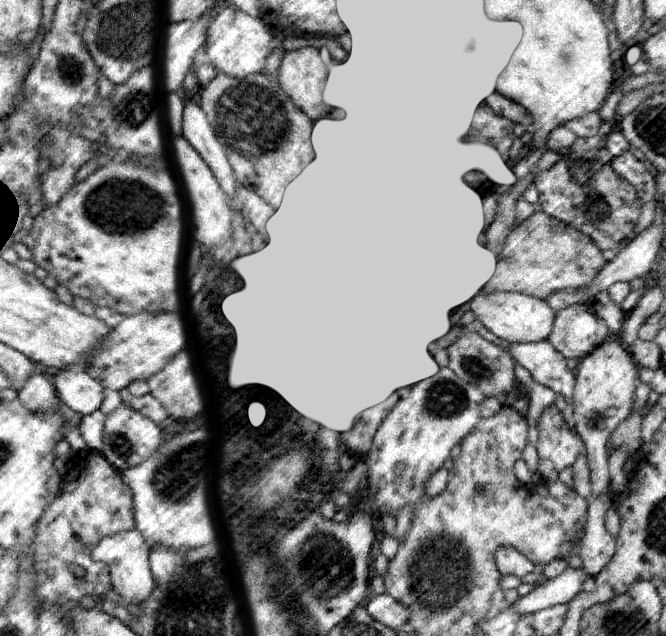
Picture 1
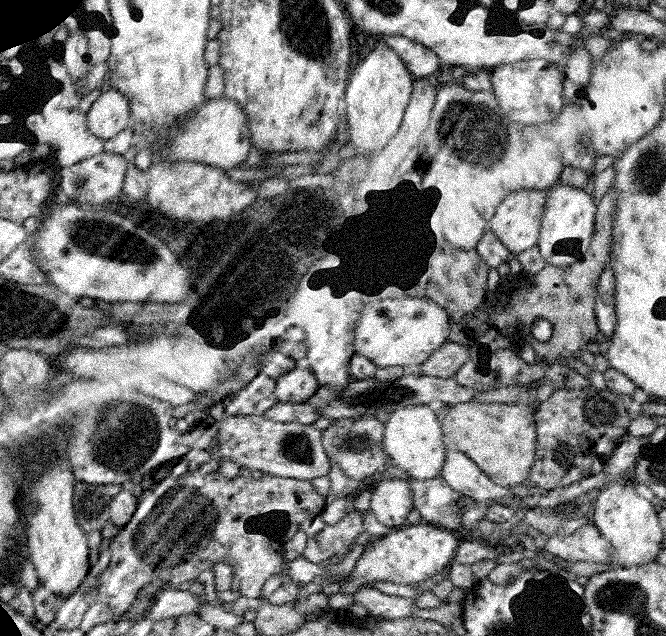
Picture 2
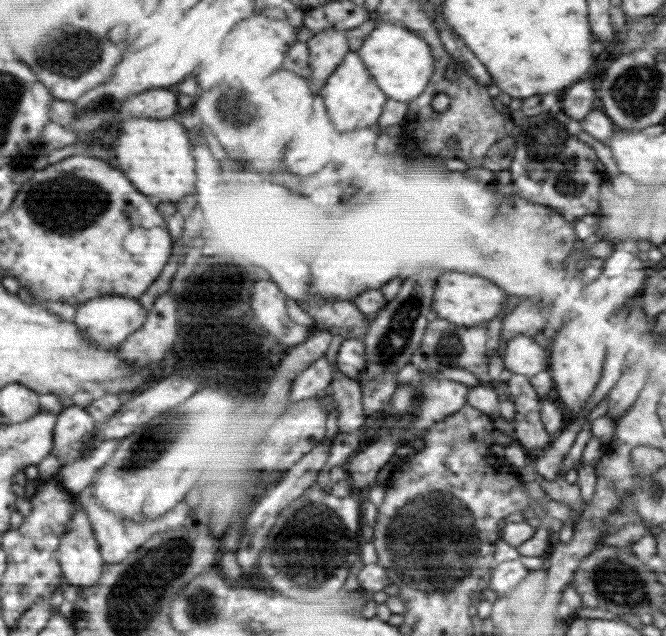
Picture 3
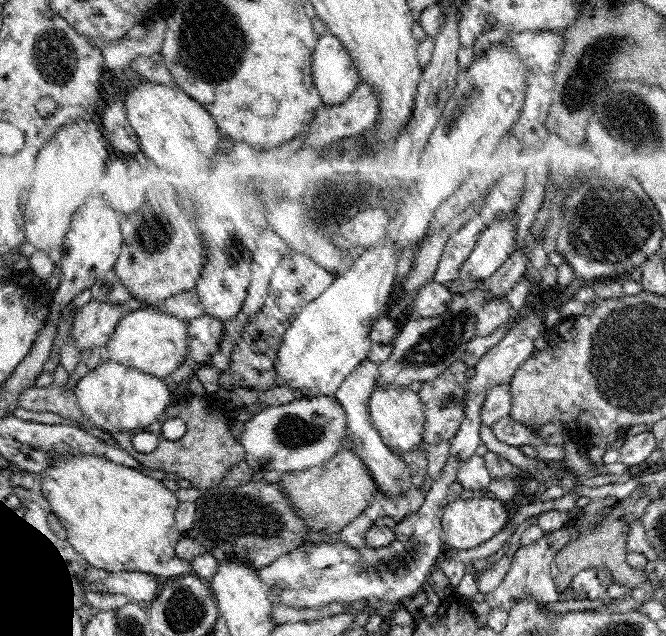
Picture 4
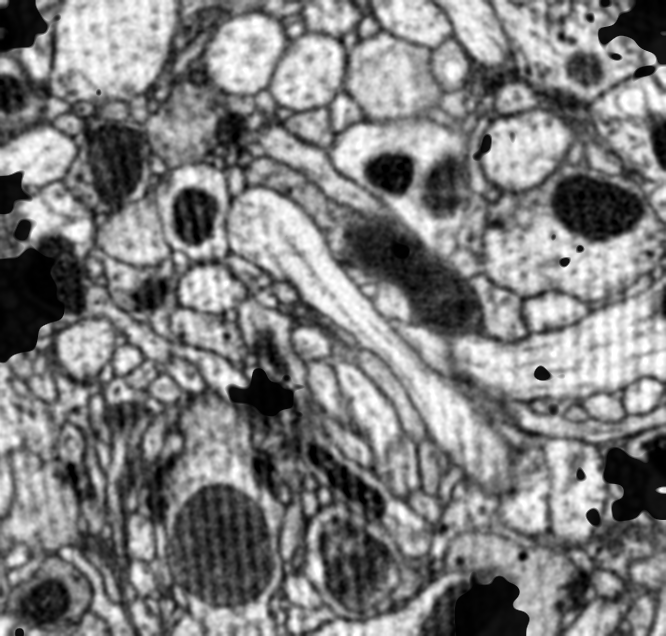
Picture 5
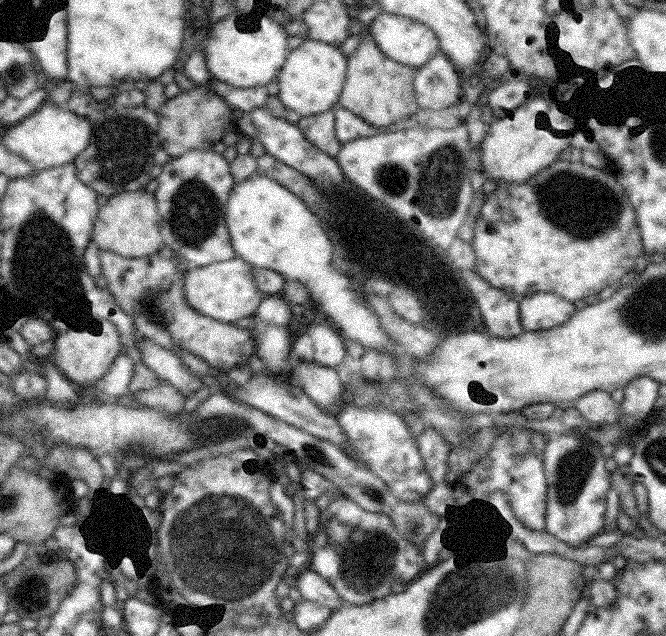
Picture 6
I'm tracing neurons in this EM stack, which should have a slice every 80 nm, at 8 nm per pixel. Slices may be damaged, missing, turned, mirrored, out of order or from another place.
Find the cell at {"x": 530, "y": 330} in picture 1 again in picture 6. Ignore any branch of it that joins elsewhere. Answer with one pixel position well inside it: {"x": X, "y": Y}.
{"x": 226, "y": 291}

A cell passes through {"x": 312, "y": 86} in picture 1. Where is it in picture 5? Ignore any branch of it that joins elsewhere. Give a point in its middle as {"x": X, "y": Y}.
{"x": 327, "y": 13}

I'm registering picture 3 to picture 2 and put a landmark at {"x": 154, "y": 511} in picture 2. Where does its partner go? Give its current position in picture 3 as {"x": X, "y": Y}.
{"x": 402, "y": 551}

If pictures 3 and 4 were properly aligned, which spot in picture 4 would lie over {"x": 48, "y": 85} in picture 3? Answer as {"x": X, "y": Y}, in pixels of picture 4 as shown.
{"x": 83, "y": 28}

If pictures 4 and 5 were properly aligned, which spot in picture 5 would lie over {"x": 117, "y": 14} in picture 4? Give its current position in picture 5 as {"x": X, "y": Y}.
{"x": 628, "y": 133}

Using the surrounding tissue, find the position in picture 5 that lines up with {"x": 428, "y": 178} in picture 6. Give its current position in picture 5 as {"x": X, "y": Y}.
{"x": 430, "y": 173}

